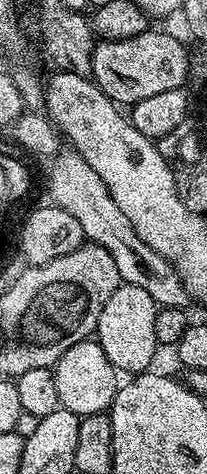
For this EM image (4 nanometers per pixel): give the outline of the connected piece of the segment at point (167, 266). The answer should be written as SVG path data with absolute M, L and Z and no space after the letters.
M64 150L51 161L51 164L51 203L66 210L66 214L74 214L74 219L82 225L85 241L102 246L102 250L108 251L110 258L114 258L114 266L118 266L121 281L146 290L146 294L154 298L157 306L184 308L190 297L180 280L180 275L170 262L166 262L166 258L162 258L162 254L150 250L150 246L146 246L146 242L138 238L126 214L118 210L118 202L110 198L106 182L102 182L102 178L98 178L98 174L90 170L86 158L82 158L74 150Z

